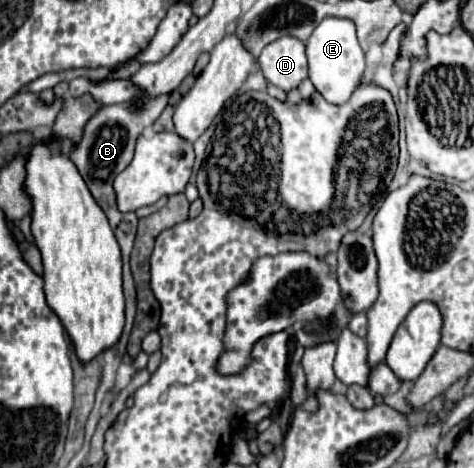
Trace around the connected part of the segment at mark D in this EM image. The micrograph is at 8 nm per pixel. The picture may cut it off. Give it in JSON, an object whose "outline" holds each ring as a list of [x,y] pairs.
{"outline":[[[284,36],[268,44],[258,62],[266,80],[282,90],[296,90],[300,82],[308,78],[304,44],[292,36]]]}

